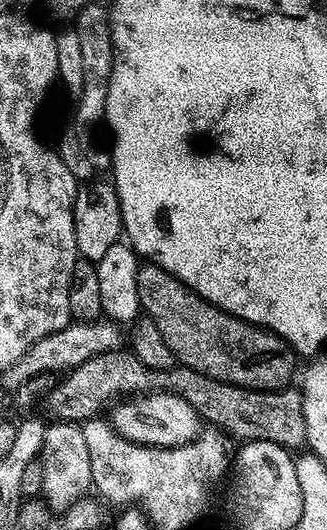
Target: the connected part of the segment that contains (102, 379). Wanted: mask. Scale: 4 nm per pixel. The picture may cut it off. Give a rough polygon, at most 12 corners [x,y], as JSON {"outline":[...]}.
{"outline":[[119,346],[66,372],[41,401],[47,421],[95,419],[151,392],[184,398],[242,442],[298,450],[302,393],[152,370]]}

